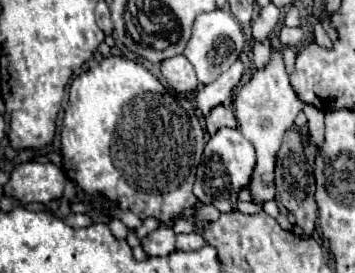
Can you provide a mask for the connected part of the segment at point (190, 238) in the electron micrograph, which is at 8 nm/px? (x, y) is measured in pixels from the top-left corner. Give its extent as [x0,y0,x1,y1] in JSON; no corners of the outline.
[177,232,205,250]

